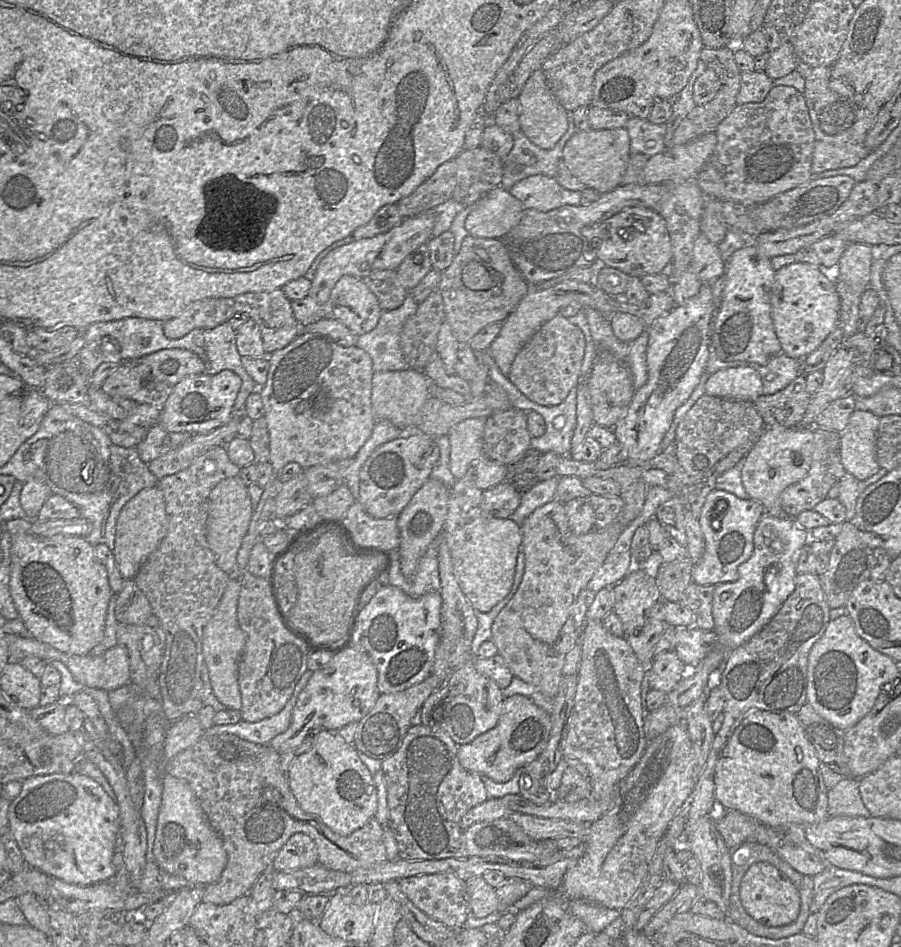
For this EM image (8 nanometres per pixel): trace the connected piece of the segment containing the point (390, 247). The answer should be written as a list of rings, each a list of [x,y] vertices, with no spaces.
[[[429,213],[404,218],[403,222],[391,230],[371,238],[352,241],[330,251],[319,263],[315,276],[311,280],[308,296],[319,304],[327,304],[330,292],[342,276],[353,276],[359,279],[373,271],[396,270],[399,264],[419,246],[426,244],[432,237],[433,217]]]

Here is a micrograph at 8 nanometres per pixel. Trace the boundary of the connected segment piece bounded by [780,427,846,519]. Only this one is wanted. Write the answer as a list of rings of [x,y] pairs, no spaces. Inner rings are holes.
[[[812,427],[814,430],[814,450],[807,475],[799,482],[788,486],[780,495],[784,516],[794,518],[801,512],[814,507],[827,498],[828,491],[846,474],[840,456],[840,433],[826,428]]]

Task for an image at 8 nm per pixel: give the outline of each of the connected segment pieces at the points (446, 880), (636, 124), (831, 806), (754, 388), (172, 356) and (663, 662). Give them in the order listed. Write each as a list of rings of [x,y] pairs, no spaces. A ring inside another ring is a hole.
[[[453,874],[417,875],[397,880],[401,892],[420,911],[431,920],[445,927],[459,931],[470,916],[469,901],[466,893],[466,882]]]
[[[630,116],[625,126],[630,137],[630,155],[644,154],[652,157],[664,151],[666,128],[666,123],[654,124],[648,119]]]
[[[844,778],[828,790],[828,815],[869,818],[870,813],[864,806],[859,793],[858,781]]]
[[[737,367],[717,371],[705,383],[705,394],[720,398],[755,402],[761,396],[762,381],[752,368]]]
[[[178,348],[163,349],[122,363],[103,381],[102,391],[111,397],[126,398],[137,404],[161,405],[161,408],[179,381],[204,371],[204,363],[199,356]]]
[[[674,650],[654,655],[646,668],[649,675],[649,689],[664,694],[671,693],[686,674],[686,667]]]

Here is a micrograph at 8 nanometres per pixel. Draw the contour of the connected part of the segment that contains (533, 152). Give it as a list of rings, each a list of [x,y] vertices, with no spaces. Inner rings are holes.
[[[573,111],[567,112],[568,129],[551,149],[539,148],[522,131],[518,131],[512,135],[514,140],[513,147],[509,154],[502,160],[503,176],[500,184],[501,187],[509,190],[518,181],[532,175],[556,176],[558,163],[563,157],[563,148],[576,132],[572,114]],[[514,162],[525,167],[518,173],[510,173],[504,170],[504,164]]]

